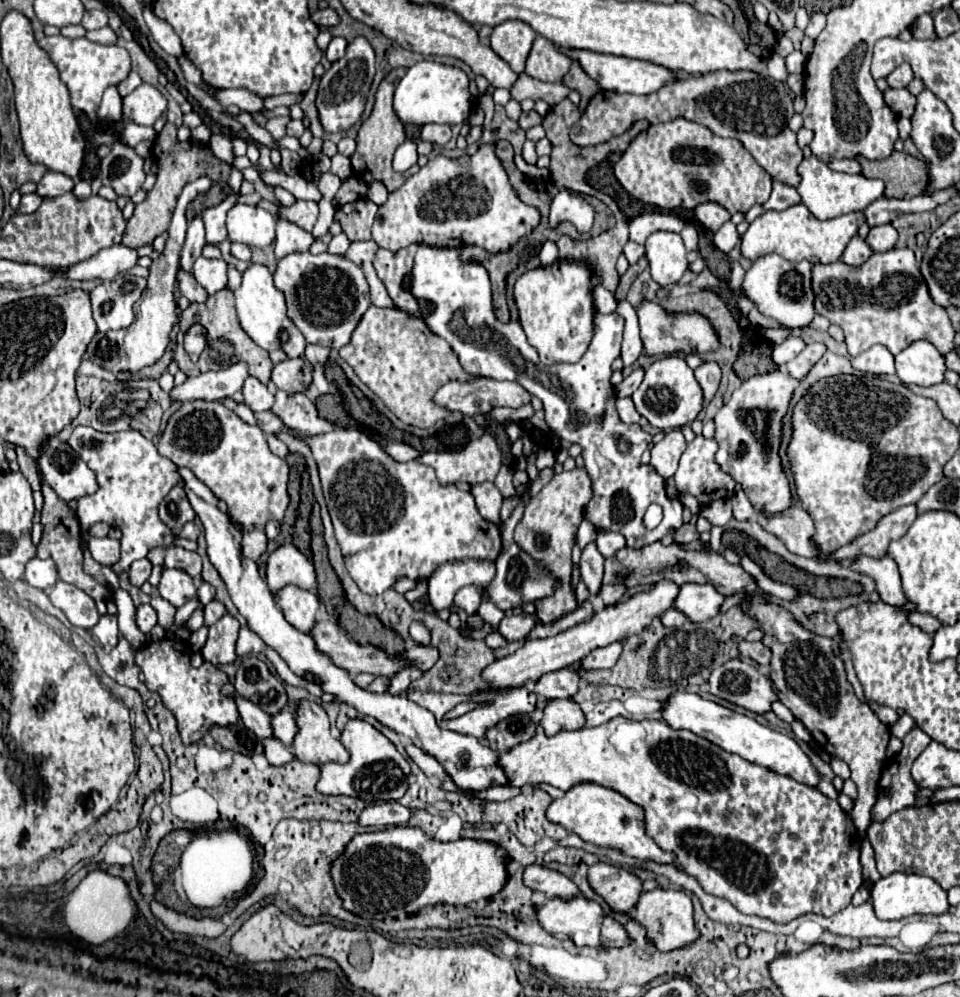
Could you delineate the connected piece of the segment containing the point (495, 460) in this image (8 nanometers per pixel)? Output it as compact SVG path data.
M484 433L478 439L470 439L466 445L458 450L428 451L424 453L420 459L420 463L430 465L436 469L438 481L440 485L448 485L448 483L458 483L458 481L466 481L470 485L478 485L484 481L494 481L496 473L502 467L502 451L496 445L494 437L490 433Z

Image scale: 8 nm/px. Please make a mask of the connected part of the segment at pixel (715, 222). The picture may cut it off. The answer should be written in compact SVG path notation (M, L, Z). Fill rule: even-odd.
M700 203L700 207L694 209L694 215L710 231L718 231L726 221L730 221L730 213L718 203Z

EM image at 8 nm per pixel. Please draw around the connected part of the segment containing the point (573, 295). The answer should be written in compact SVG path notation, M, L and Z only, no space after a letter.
M560 261L548 267L526 271L514 285L514 299L528 343L538 351L540 361L576 363L588 349L592 337L594 303L590 291L600 279L580 261Z

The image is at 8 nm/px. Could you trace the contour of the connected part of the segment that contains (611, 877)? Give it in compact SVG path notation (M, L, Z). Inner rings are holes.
M594 863L588 869L588 883L612 911L626 915L632 913L642 893L642 881L634 873L608 863Z

